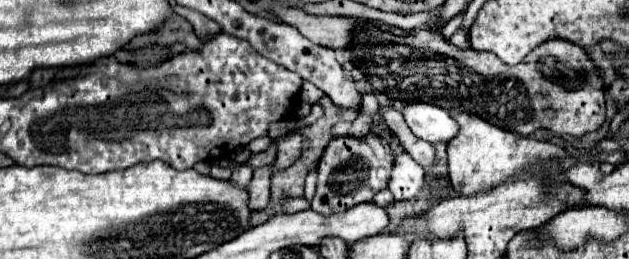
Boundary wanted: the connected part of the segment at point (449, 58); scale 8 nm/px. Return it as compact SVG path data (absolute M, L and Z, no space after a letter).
M363 25L357 29L353 39L353 63L361 69L375 91L385 93L401 103L429 101L441 109L461 109L483 117L485 121L515 131L519 135L531 135L537 129L549 129L559 135L583 137L585 133L597 131L605 121L605 81L599 67L593 65L591 57L583 47L569 41L553 39L533 49L519 65L509 67L493 53L477 53L473 49L457 49L441 37L439 31L419 29L413 37L393 37L391 33L379 31L375 25Z

